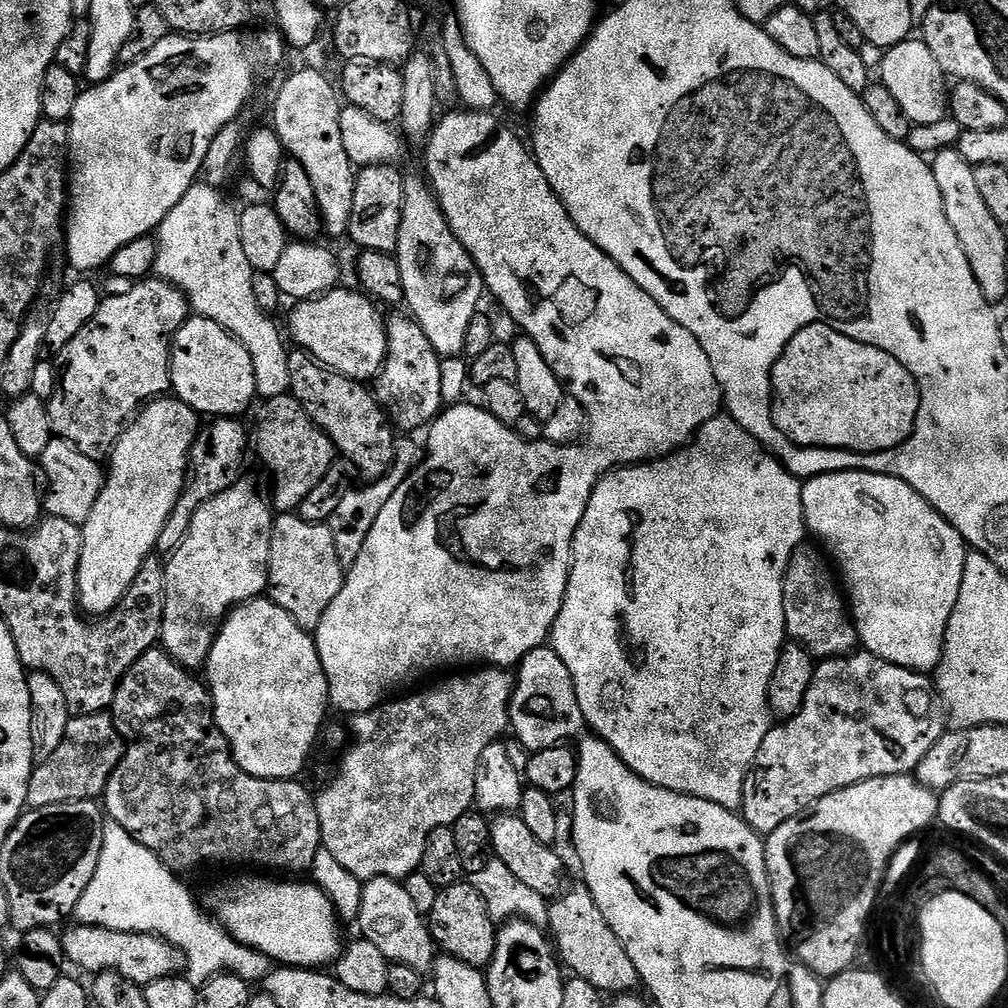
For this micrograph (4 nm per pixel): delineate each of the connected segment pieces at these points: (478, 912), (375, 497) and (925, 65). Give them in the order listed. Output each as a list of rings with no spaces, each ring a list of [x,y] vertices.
[[[469,882],[439,889],[434,898],[434,906],[426,914],[426,921],[436,948],[443,955],[453,956],[481,970],[487,969],[494,954],[498,928],[487,912],[482,895]]]
[[[416,438],[397,439],[396,442],[396,459],[392,462],[392,467],[388,473],[382,478],[365,483],[365,488],[353,486],[348,489],[346,498],[342,498],[342,503],[334,509],[334,514],[330,514],[327,525],[330,534],[334,534],[334,547],[338,550],[338,558],[340,563],[345,566],[351,566],[358,558],[362,546],[366,542],[366,534],[370,534],[370,526],[374,526],[374,518],[378,518],[378,514],[382,514],[382,506],[386,506],[386,502],[390,502],[390,494],[394,494],[394,490],[398,490],[398,486],[402,486],[402,482],[407,478],[417,464],[422,459],[422,444]]]
[[[906,39],[898,46],[887,49],[883,56],[879,76],[881,83],[894,95],[898,106],[905,111],[913,125],[934,126],[940,123],[944,116],[947,117],[950,102],[950,92],[948,85],[946,86],[948,78],[923,39]]]

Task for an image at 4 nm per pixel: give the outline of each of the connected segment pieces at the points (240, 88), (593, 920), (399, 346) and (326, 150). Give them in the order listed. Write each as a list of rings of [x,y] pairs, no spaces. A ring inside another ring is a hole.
[[[221,32],[218,36],[185,36],[183,34],[169,34],[165,40],[158,42],[158,46],[154,46],[154,50],[150,50],[150,54],[146,54],[142,58],[138,58],[138,62],[133,64],[123,65],[119,70],[112,73],[112,77],[106,82],[101,84],[93,84],[91,86],[85,87],[80,93],[78,102],[74,102],[74,114],[71,120],[67,121],[68,125],[68,163],[70,165],[70,171],[68,173],[68,182],[66,185],[66,248],[68,244],[68,260],[73,264],[74,267],[80,271],[80,274],[92,274],[95,268],[103,269],[107,265],[108,261],[111,260],[114,254],[118,254],[118,250],[122,246],[126,246],[130,242],[134,242],[134,238],[142,238],[149,234],[155,233],[156,229],[159,228],[161,222],[166,218],[166,214],[170,214],[170,210],[174,210],[174,206],[178,206],[178,202],[182,202],[182,194],[186,194],[186,190],[190,190],[192,184],[197,183],[198,177],[200,175],[200,167],[206,152],[210,148],[211,142],[217,137],[218,132],[222,130],[229,122],[235,119],[236,116],[241,115],[245,111],[244,103],[252,96],[252,91],[256,88],[256,71],[260,68],[260,60],[264,64],[272,64],[280,56],[280,46],[282,47],[282,40],[279,35],[274,34],[274,36],[264,36],[260,40],[260,56],[247,44],[246,41],[240,37],[240,34],[236,32]]]
[[[587,887],[572,888],[568,893],[557,895],[549,903],[547,931],[554,945],[554,951],[563,967],[573,977],[590,982],[601,994],[632,994],[641,987],[638,970],[630,962],[624,943],[610,930],[602,910],[588,893]]]
[[[407,315],[404,316],[396,316],[387,321],[388,353],[379,375],[375,377],[374,391],[376,401],[382,405],[393,425],[397,429],[405,428],[408,431],[405,433],[412,434],[415,433],[412,432],[415,428],[423,429],[440,415],[440,399],[445,393],[439,378],[441,357],[432,348],[422,326]]]
[[[304,68],[296,72],[280,88],[271,123],[291,159],[302,162],[314,185],[320,207],[320,219],[325,233],[343,237],[348,231],[350,209],[354,207],[354,182],[357,169],[342,146],[340,114],[342,100],[338,88],[320,72]]]

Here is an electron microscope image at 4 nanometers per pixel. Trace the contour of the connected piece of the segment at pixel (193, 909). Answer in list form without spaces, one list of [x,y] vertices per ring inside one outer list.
[[[110,818],[104,821],[104,837],[102,838],[102,854],[98,858],[98,866],[94,870],[94,880],[78,898],[78,906],[74,913],[76,924],[89,924],[99,928],[109,928],[119,932],[145,932],[161,936],[164,940],[175,941],[176,937],[176,916],[184,912],[184,940],[175,941],[176,949],[183,956],[186,965],[186,979],[194,985],[210,982],[214,977],[227,973],[229,976],[242,978],[249,986],[263,981],[264,977],[272,971],[274,964],[268,957],[263,956],[258,950],[238,942],[233,936],[224,929],[223,924],[217,922],[207,911],[202,910],[196,905],[196,900],[188,896],[184,900],[184,892],[179,888],[181,877],[170,871],[167,866],[146,846],[142,846],[118,822]]]

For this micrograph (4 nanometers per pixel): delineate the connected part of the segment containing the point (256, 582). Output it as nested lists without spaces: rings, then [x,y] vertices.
[[[242,478],[238,482],[234,482],[234,486],[230,486],[230,490],[222,490],[222,494],[218,494],[214,498],[210,498],[210,502],[206,502],[202,506],[202,510],[198,510],[198,514],[194,514],[194,522],[190,522],[190,530],[186,534],[186,538],[182,538],[182,542],[167,557],[164,566],[164,593],[166,594],[166,604],[162,610],[162,630],[160,631],[160,644],[165,652],[170,654],[170,658],[174,658],[174,662],[178,662],[184,668],[189,670],[200,670],[208,663],[208,655],[216,641],[216,635],[220,633],[220,626],[228,618],[228,613],[234,608],[240,607],[241,604],[247,604],[248,601],[263,597],[268,590],[268,567],[270,566],[270,534],[272,533],[272,522],[274,519],[273,509],[264,501],[264,496],[260,493],[260,488],[254,481],[249,478]]]

